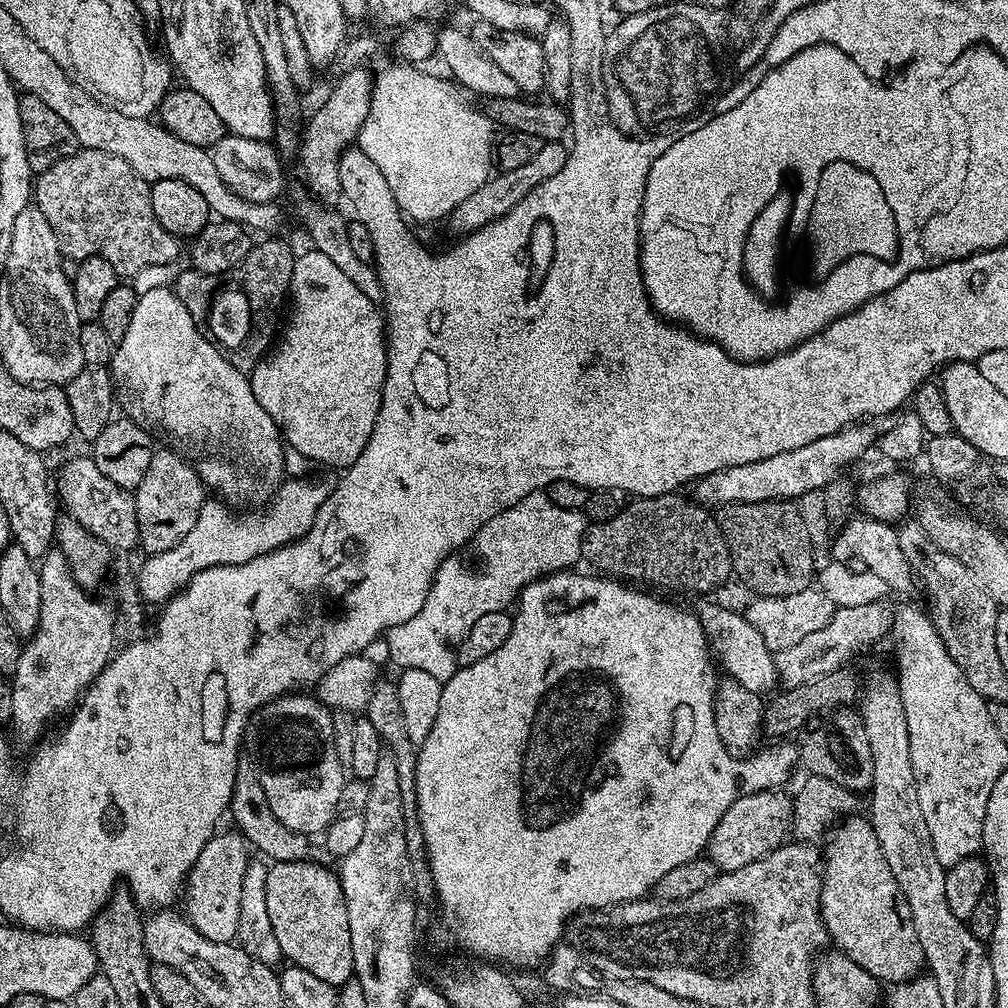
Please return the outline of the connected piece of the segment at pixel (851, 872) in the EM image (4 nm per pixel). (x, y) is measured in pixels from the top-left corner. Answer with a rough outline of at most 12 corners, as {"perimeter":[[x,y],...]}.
{"perimeter":[[871,819],[822,856],[829,941],[885,985],[925,967]]}

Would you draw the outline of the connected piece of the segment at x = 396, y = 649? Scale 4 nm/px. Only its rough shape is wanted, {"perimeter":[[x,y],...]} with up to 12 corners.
{"perimeter":[[531,492],[445,558],[389,628],[397,669],[455,674],[482,614],[579,565],[583,511]]}

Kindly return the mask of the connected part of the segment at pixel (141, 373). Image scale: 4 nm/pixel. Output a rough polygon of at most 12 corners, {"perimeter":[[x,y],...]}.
{"perimeter":[[171,287],[139,293],[110,371],[229,505],[272,499],[286,447]]}

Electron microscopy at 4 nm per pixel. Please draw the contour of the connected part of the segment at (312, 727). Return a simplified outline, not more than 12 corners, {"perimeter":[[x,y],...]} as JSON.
{"perimeter":[[278,696],[246,736],[274,818],[312,838],[338,815],[333,713]]}

